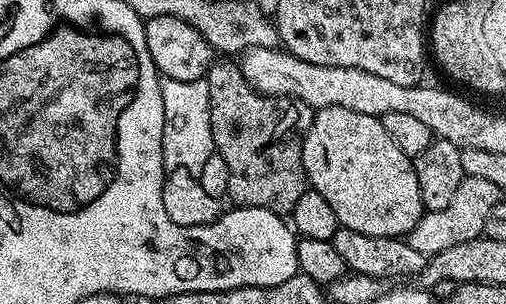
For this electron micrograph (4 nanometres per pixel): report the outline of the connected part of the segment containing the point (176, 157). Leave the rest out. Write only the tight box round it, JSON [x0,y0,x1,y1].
[161,77,214,174]

